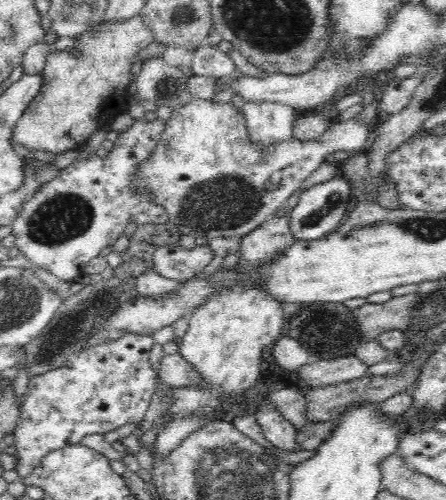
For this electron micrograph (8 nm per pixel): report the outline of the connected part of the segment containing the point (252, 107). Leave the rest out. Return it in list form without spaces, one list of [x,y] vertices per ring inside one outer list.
[[[246,102],[242,111],[252,145],[270,147],[293,140],[297,109],[277,102]]]

